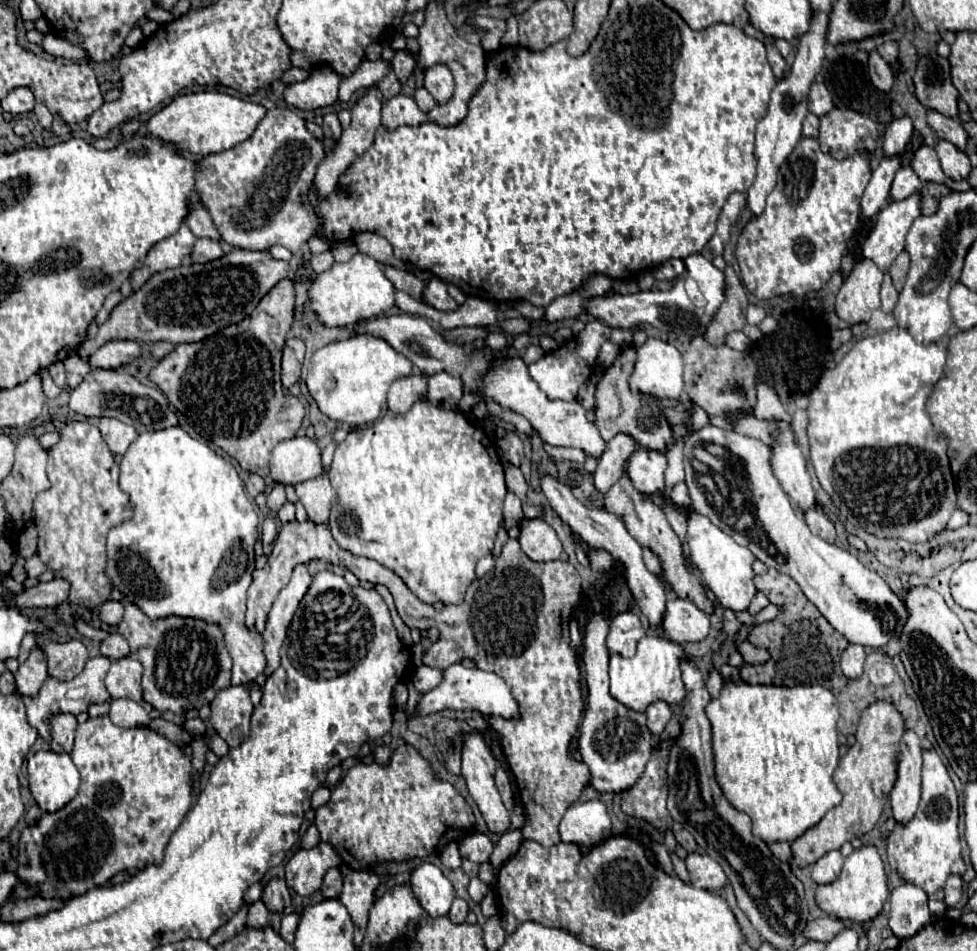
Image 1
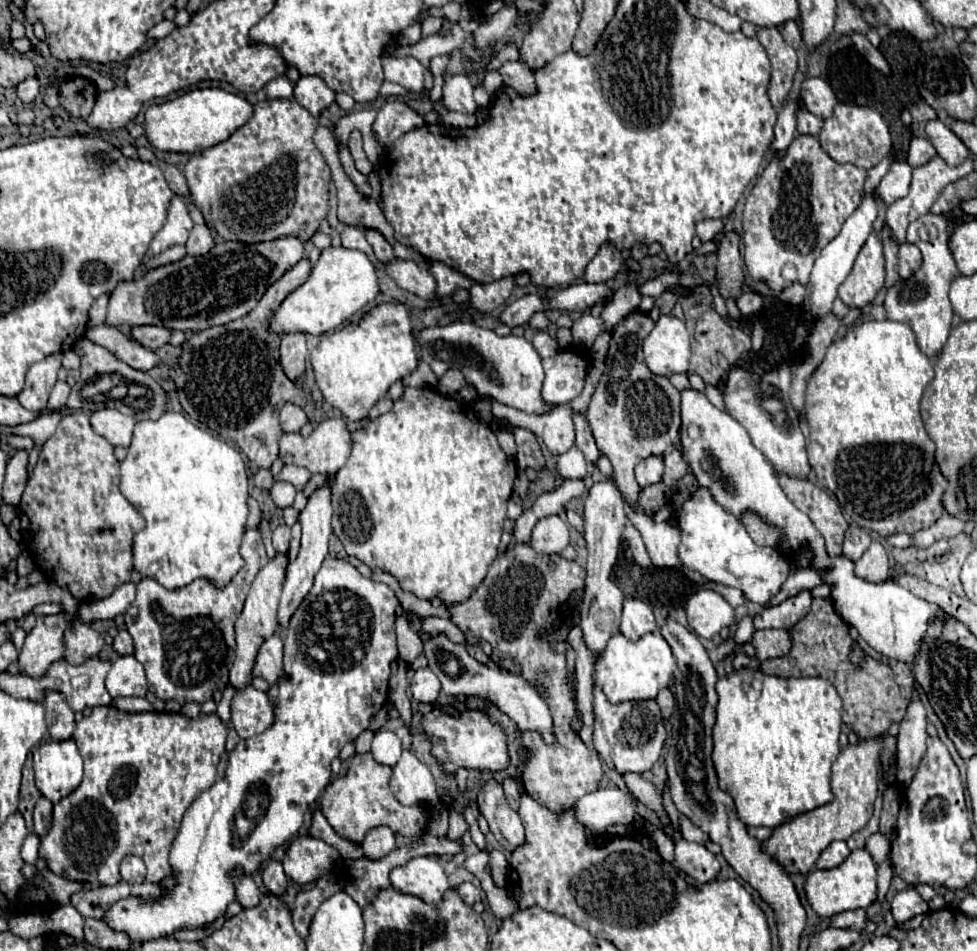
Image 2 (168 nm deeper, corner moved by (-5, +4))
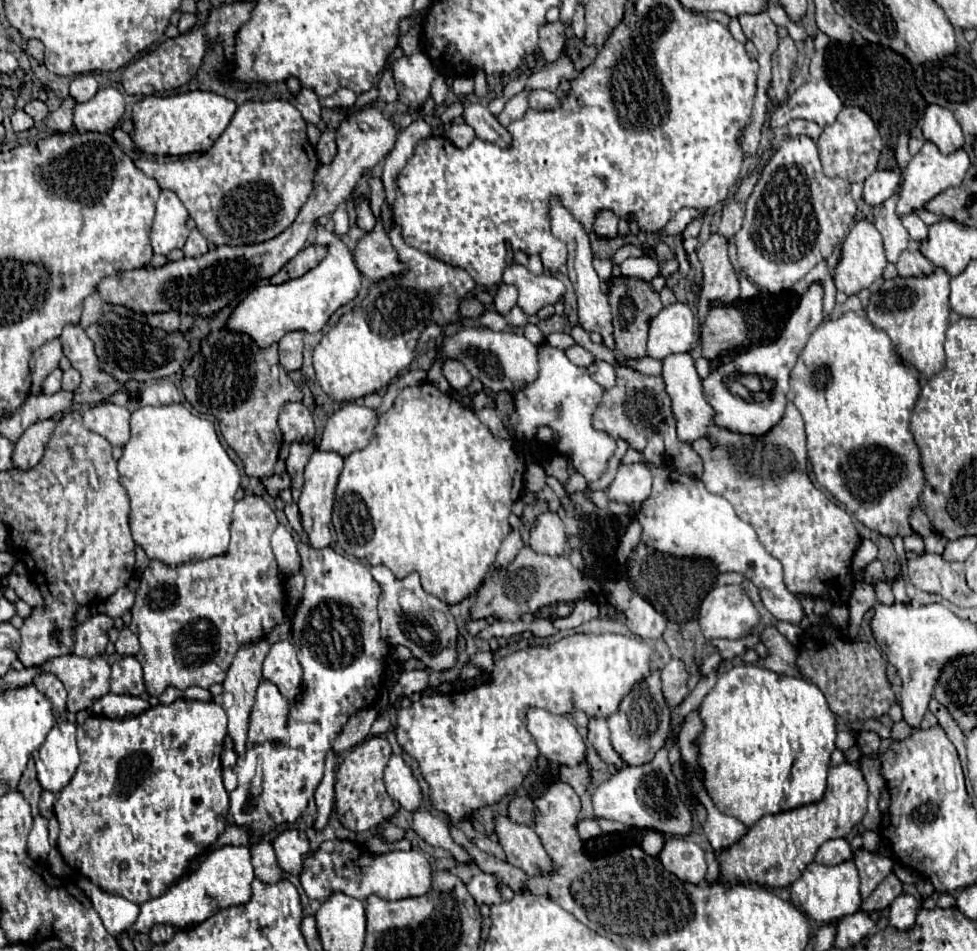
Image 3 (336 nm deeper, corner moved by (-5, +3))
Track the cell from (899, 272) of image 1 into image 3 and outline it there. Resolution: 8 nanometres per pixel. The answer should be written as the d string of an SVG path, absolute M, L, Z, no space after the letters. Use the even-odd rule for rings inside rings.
M911 244L905 252L901 252L895 266L897 266L899 276L903 276L903 278L907 278L907 276L929 276L935 272L935 266L919 252L919 248L915 244Z

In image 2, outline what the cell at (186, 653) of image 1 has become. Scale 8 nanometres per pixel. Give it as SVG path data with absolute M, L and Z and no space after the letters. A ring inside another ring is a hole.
M257 529L245 531L241 555L245 557L247 565L223 591L215 589L205 579L197 579L185 589L177 589L177 593L149 579L141 579L137 585L137 597L125 611L125 627L135 643L133 655L145 667L149 691L159 699L173 699L179 705L203 705L215 691L225 689L235 657L233 625L243 609L247 591L257 571L269 561L261 533Z

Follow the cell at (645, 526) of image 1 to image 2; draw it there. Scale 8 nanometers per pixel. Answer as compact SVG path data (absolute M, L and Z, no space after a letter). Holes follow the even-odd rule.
M633 311L619 321L611 333L611 349L605 359L605 371L591 397L587 421L591 425L597 447L609 457L617 489L629 505L641 497L641 485L635 479L635 465L653 453L665 453L679 439L681 429L681 395L667 377L649 373L643 359L643 341L651 333L649 315Z

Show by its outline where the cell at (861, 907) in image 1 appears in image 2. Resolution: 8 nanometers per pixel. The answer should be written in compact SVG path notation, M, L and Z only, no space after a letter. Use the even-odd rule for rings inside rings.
M855 849L837 869L817 869L809 873L805 891L811 907L819 917L831 917L851 909L865 909L877 899L877 865L865 849Z

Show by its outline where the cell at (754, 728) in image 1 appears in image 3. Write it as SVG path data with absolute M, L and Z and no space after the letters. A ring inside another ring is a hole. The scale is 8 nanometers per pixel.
M741 664L741 666L733 666L729 672L721 674L717 684L709 690L709 694L703 698L701 706L699 706L699 716L703 720L703 732L697 738L697 748L699 748L699 758L697 764L703 772L703 784L707 788L707 794L711 796L711 800L715 802L715 806L729 816L735 816L737 820L741 820L745 826L753 826L761 816L765 814L777 814L777 812L785 812L785 810L793 810L797 806L805 806L811 802L817 802L823 798L825 794L825 786L827 786L827 770L829 770L829 756L835 750L835 716L827 706L827 700L823 696L823 692L809 680L803 678L793 678L793 676L781 676L775 674L767 668L761 668L757 664Z

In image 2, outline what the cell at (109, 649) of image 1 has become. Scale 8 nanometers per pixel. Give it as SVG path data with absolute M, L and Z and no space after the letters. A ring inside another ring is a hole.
M123 629L117 633L117 637L113 639L113 649L119 653L119 655L131 655L133 653L133 639L131 635Z

